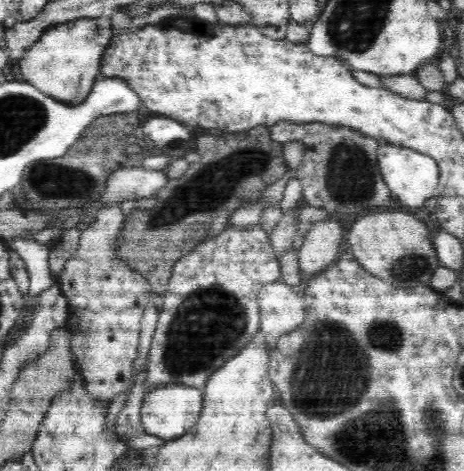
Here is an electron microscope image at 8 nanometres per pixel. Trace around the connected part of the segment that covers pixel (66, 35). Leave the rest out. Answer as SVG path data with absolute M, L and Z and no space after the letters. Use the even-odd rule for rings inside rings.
M106 16L51 25L34 45L28 47L23 57L20 57L18 63L21 75L39 91L55 100L80 105L93 89L100 72L101 58L112 37L111 19Z

